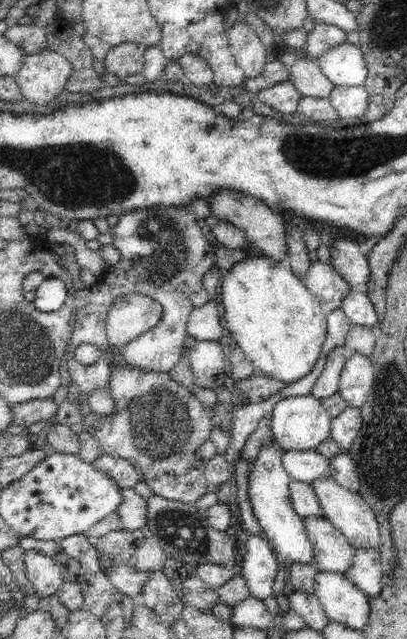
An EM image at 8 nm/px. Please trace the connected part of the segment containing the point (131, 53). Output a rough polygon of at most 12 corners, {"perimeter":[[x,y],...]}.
{"perimeter":[[113,46],[106,71],[120,79],[141,73],[146,48]]}

